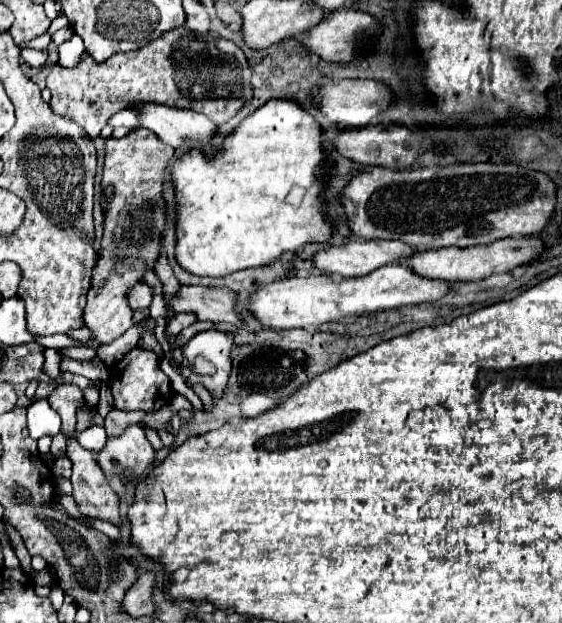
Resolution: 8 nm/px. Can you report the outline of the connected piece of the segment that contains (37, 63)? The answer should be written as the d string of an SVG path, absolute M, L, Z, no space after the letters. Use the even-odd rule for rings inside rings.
M26 47L21 50L22 60L33 68L43 67L47 61L48 51L39 51L34 48Z

